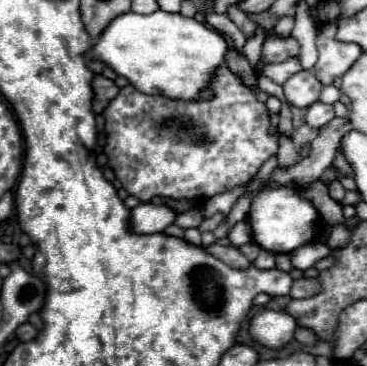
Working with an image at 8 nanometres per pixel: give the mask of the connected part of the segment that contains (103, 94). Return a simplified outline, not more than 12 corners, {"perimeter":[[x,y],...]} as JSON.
{"perimeter":[[96,75],[94,113],[100,113],[104,105],[118,95],[114,81]]}

